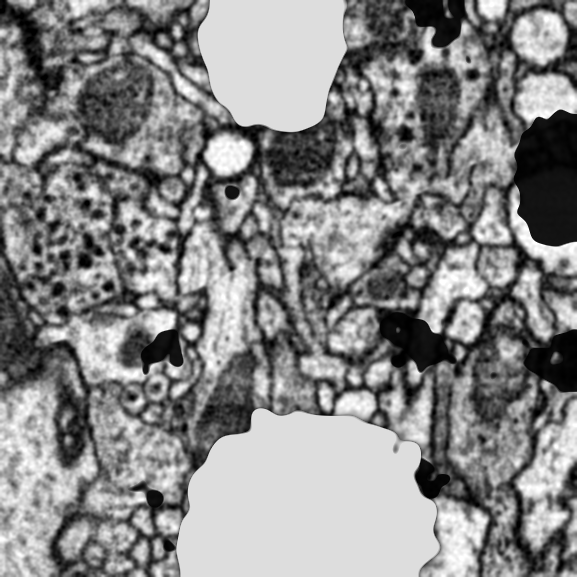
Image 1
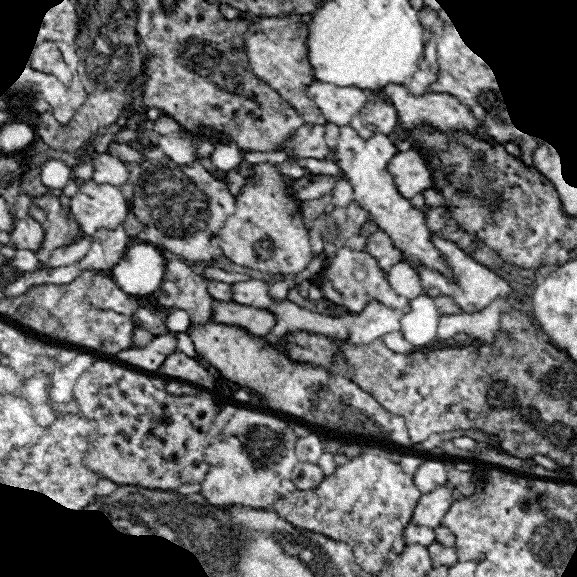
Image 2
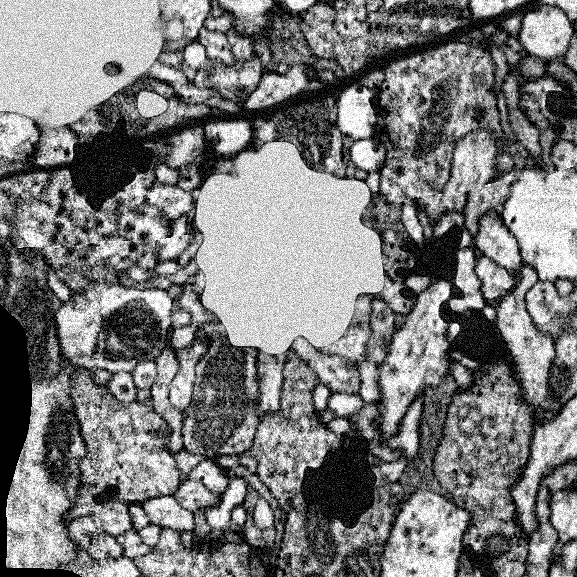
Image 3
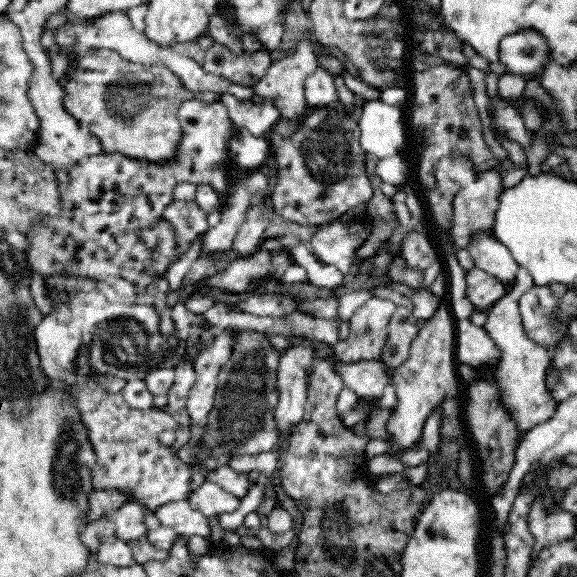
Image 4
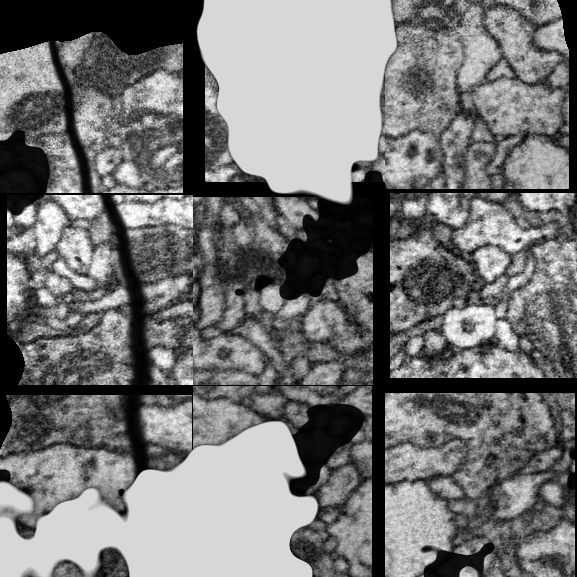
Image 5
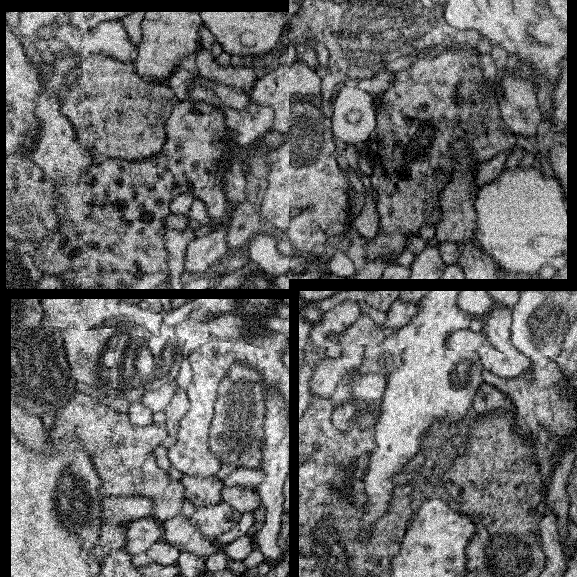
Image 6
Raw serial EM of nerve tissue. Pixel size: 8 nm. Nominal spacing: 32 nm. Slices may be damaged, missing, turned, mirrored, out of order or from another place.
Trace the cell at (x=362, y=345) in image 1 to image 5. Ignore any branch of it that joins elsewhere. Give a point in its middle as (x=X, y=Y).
(x=226, y=352)

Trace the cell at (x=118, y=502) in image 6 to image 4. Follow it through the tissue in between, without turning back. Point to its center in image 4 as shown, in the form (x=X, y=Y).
(x=103, y=501)

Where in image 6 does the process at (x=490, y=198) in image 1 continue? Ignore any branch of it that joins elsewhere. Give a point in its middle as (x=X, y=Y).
(x=480, y=269)

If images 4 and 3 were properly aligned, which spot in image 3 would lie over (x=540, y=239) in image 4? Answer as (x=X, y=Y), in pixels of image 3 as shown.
(x=546, y=232)

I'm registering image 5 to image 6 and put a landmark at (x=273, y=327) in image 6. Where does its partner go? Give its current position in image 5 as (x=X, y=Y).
(x=230, y=291)

